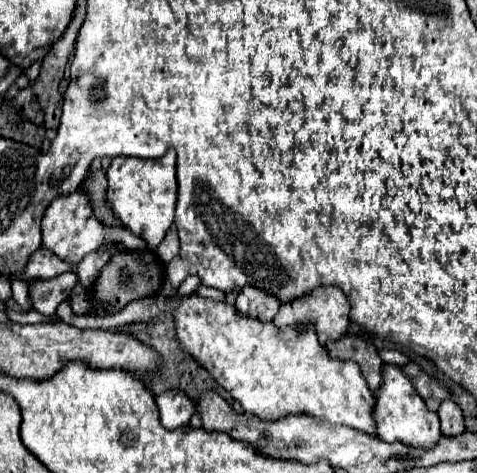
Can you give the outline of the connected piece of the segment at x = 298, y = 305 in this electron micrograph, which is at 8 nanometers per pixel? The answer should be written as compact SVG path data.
M328 285L328 287L322 287L322 289L314 289L290 303L284 303L282 309L278 311L278 315L274 317L274 325L276 327L286 327L286 325L294 325L298 321L312 321L314 327L316 327L316 335L320 339L320 343L326 343L330 339L340 339L348 325L350 325L350 303L346 299L346 295L342 293L340 287L334 287L334 285Z

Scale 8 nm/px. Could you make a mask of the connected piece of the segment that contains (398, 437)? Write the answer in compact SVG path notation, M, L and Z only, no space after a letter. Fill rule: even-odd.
M390 363L382 365L382 391L374 395L374 421L378 427L378 437L386 443L402 441L414 447L434 447L442 437L438 415L428 411L424 399L418 395L418 391L414 391L414 385L402 373L402 369Z

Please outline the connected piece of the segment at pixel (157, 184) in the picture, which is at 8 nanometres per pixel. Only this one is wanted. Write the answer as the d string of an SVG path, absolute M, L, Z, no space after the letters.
M168 151L164 157L152 161L138 157L116 157L106 177L108 177L108 201L116 217L124 223L128 231L144 239L150 249L158 247L174 221L174 209L178 201L176 153Z

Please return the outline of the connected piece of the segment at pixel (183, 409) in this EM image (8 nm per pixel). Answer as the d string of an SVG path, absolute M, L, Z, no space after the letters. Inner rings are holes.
M170 389L170 391L164 391L162 395L158 395L156 403L160 409L162 425L170 431L176 427L188 425L190 417L196 411L196 403L184 391L176 391L176 389Z

